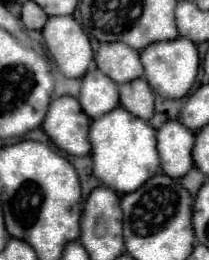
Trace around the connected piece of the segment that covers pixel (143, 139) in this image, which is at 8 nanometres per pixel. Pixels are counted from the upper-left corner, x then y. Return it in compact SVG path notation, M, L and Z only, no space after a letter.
M116 107L108 115L94 119L90 125L90 143L94 159L94 177L114 189L118 195L126 195L142 187L152 175L160 171L160 157L156 151L156 131L140 117L134 117L124 107Z

